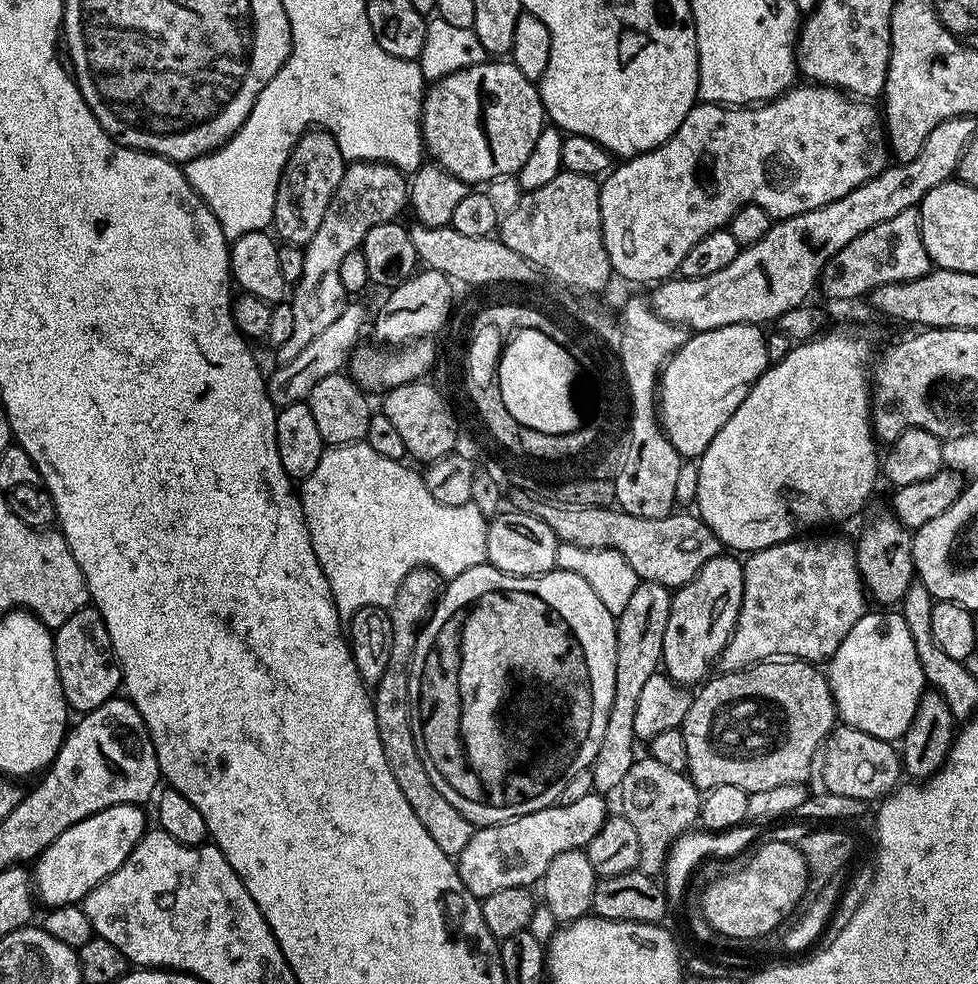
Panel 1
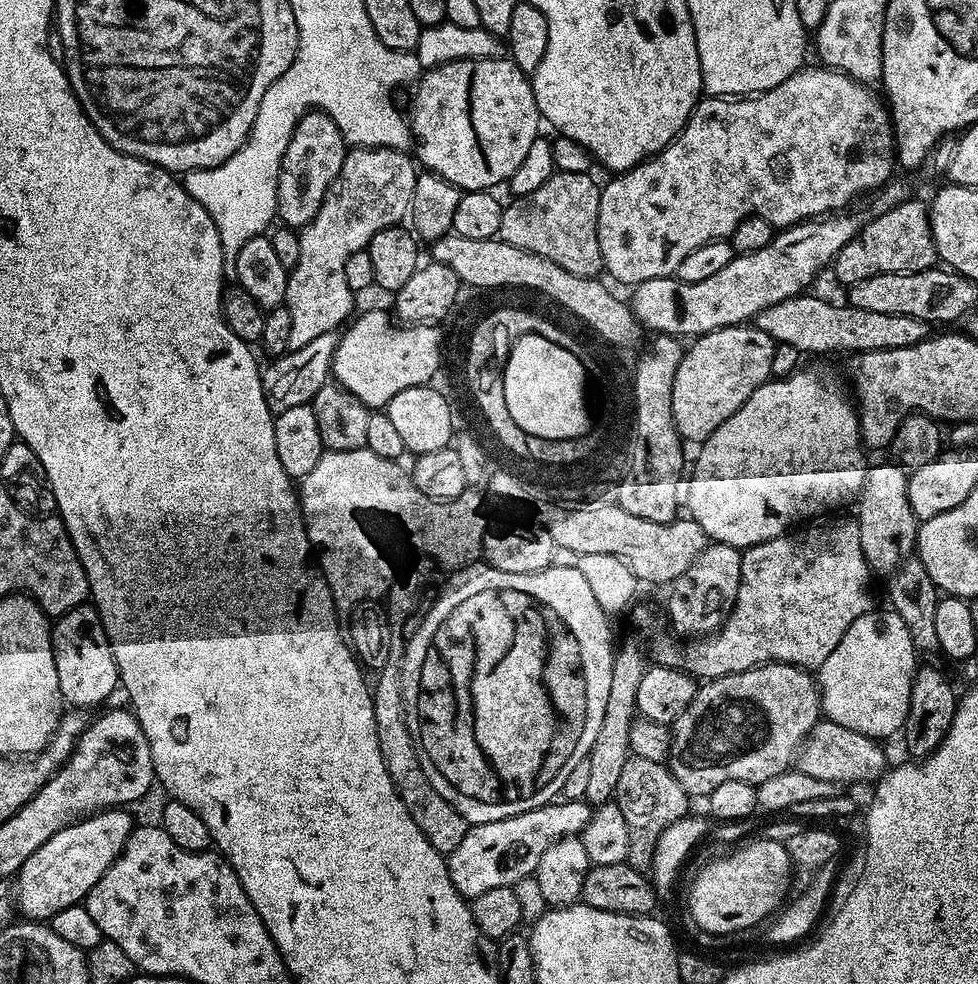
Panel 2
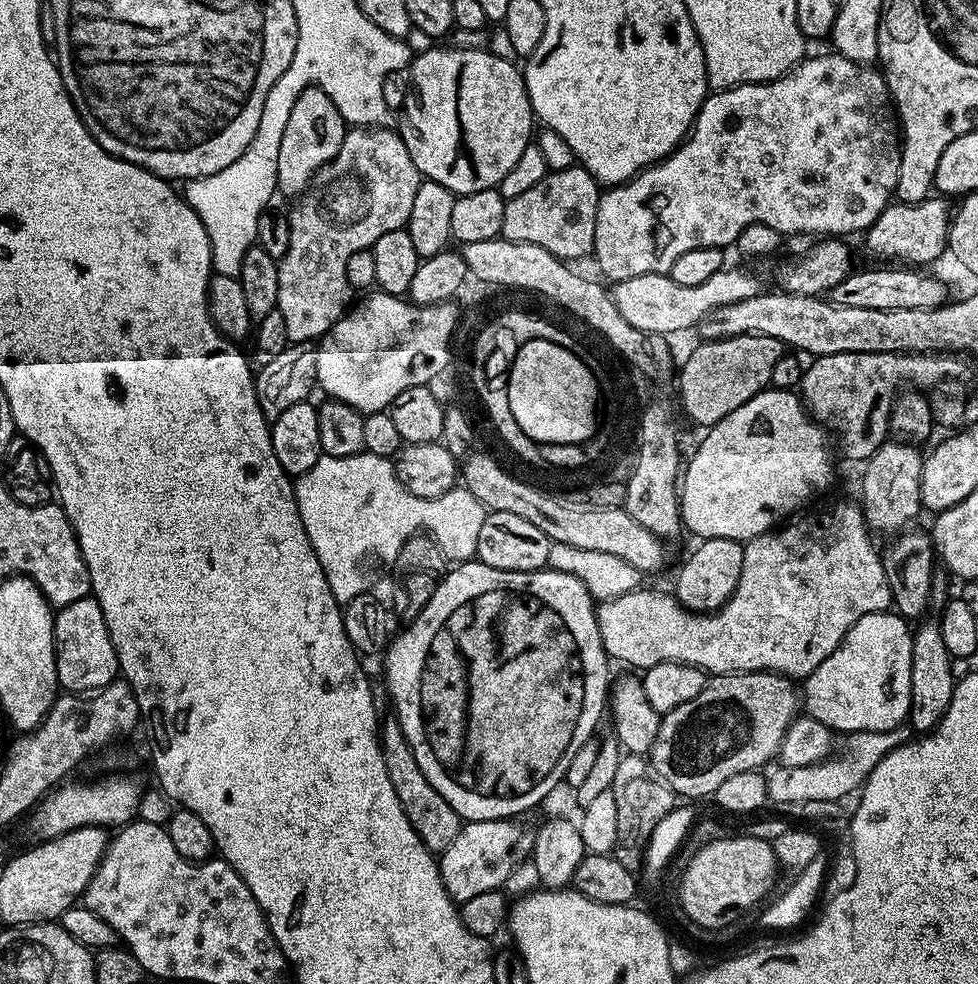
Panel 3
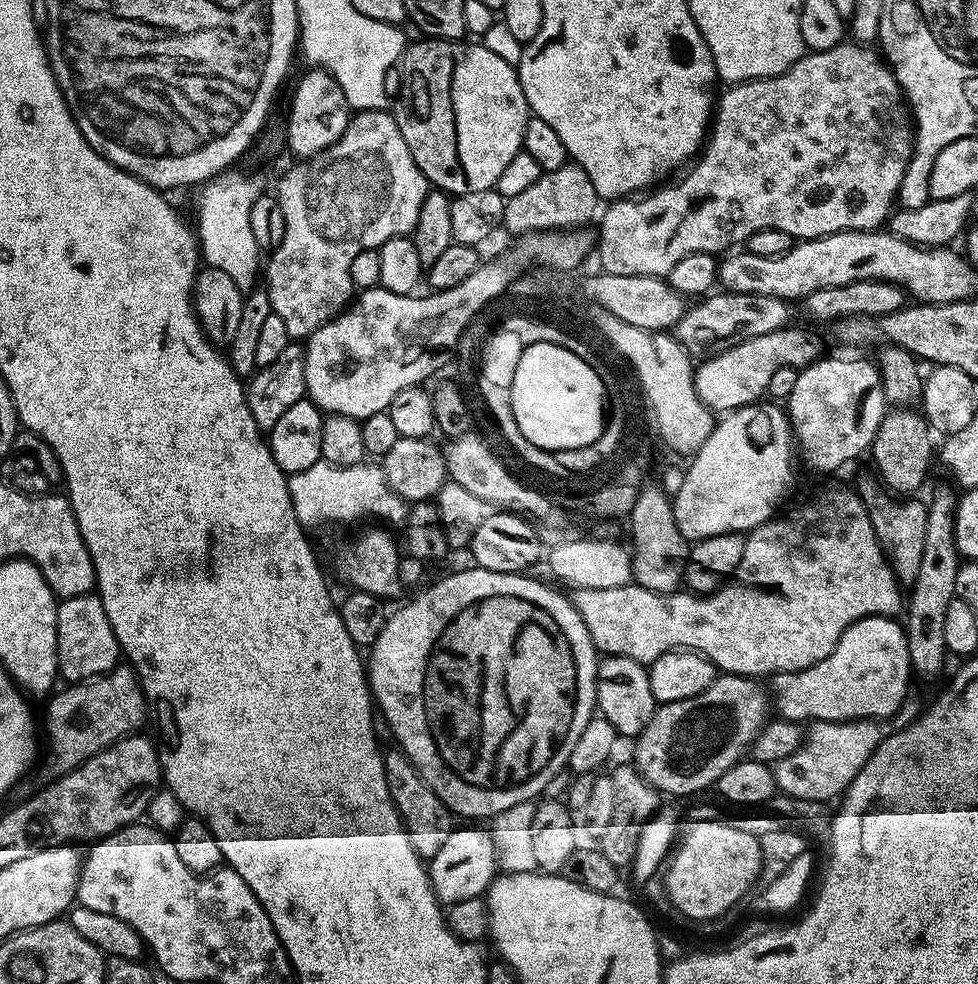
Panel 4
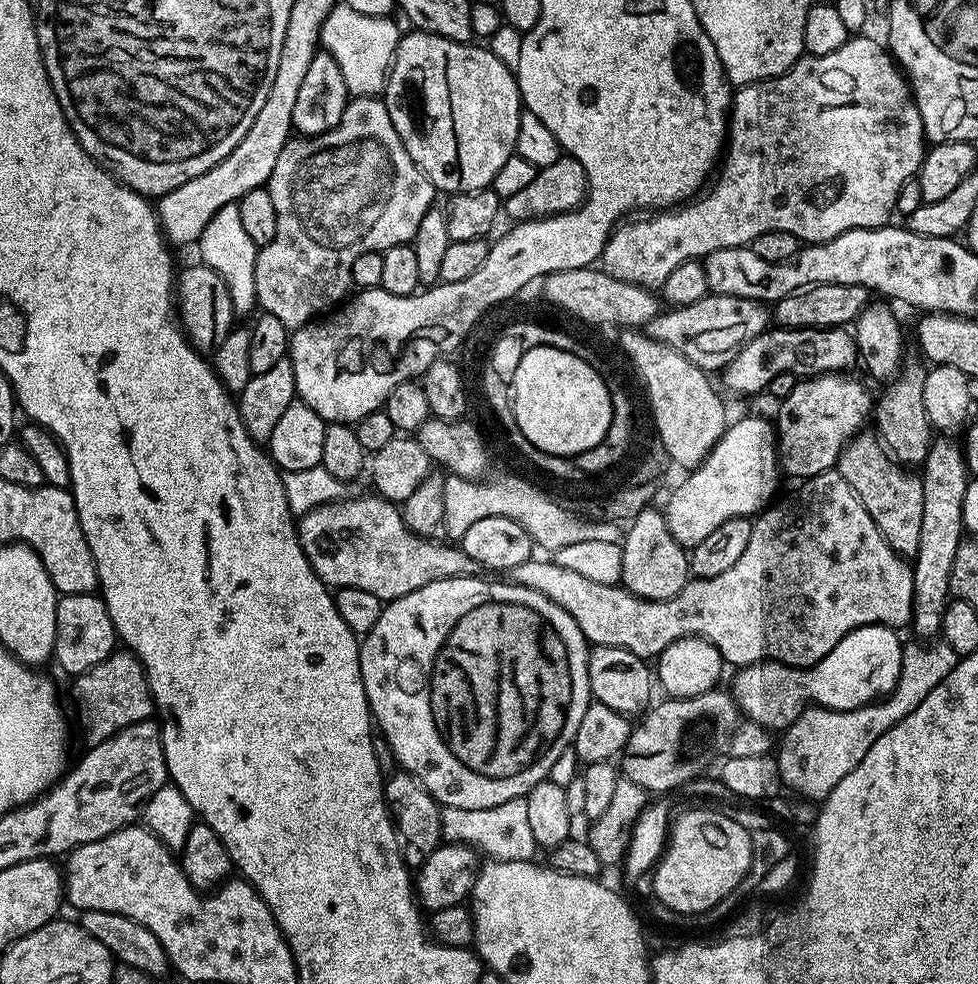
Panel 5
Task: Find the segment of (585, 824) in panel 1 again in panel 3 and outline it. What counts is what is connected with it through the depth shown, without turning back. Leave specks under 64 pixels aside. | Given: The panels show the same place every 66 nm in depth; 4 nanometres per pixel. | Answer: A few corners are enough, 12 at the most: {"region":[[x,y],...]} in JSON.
{"region":[[474,820],[438,856],[452,900],[503,889],[533,833]]}

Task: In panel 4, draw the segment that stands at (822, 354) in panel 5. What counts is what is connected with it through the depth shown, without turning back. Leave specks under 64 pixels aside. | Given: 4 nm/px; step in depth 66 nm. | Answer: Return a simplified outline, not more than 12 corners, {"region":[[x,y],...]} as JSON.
{"region":[[795,326],[750,338],[695,369],[716,414],[757,403],[774,370],[821,359]]}

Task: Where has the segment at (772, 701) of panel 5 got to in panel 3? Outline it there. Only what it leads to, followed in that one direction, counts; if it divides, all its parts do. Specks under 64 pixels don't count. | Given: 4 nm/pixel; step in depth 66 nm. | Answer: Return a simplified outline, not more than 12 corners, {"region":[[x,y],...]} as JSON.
{"region":[[858,618],[803,677],[836,734],[889,732],[910,710],[912,633]]}

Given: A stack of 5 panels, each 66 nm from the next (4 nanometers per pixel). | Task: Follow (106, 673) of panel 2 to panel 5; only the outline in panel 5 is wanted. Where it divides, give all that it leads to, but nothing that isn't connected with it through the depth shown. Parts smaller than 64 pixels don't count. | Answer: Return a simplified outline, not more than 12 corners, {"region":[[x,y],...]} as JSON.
{"region":[[99,595],[56,602],[54,660],[75,678],[117,647]]}

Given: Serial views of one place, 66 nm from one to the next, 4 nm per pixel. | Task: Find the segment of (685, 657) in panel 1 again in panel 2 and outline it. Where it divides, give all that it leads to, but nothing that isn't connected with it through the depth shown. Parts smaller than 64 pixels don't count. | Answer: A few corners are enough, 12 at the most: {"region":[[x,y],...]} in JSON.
{"region":[[708,543],[673,580],[683,638],[722,627],[738,598],[741,549]]}

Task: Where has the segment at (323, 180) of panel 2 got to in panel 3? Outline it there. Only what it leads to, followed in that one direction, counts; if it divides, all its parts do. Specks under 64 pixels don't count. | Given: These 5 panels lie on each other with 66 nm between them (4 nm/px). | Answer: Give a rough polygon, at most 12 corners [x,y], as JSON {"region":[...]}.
{"region":[[302,90],[278,149],[279,195],[299,198],[344,141],[338,106]]}

